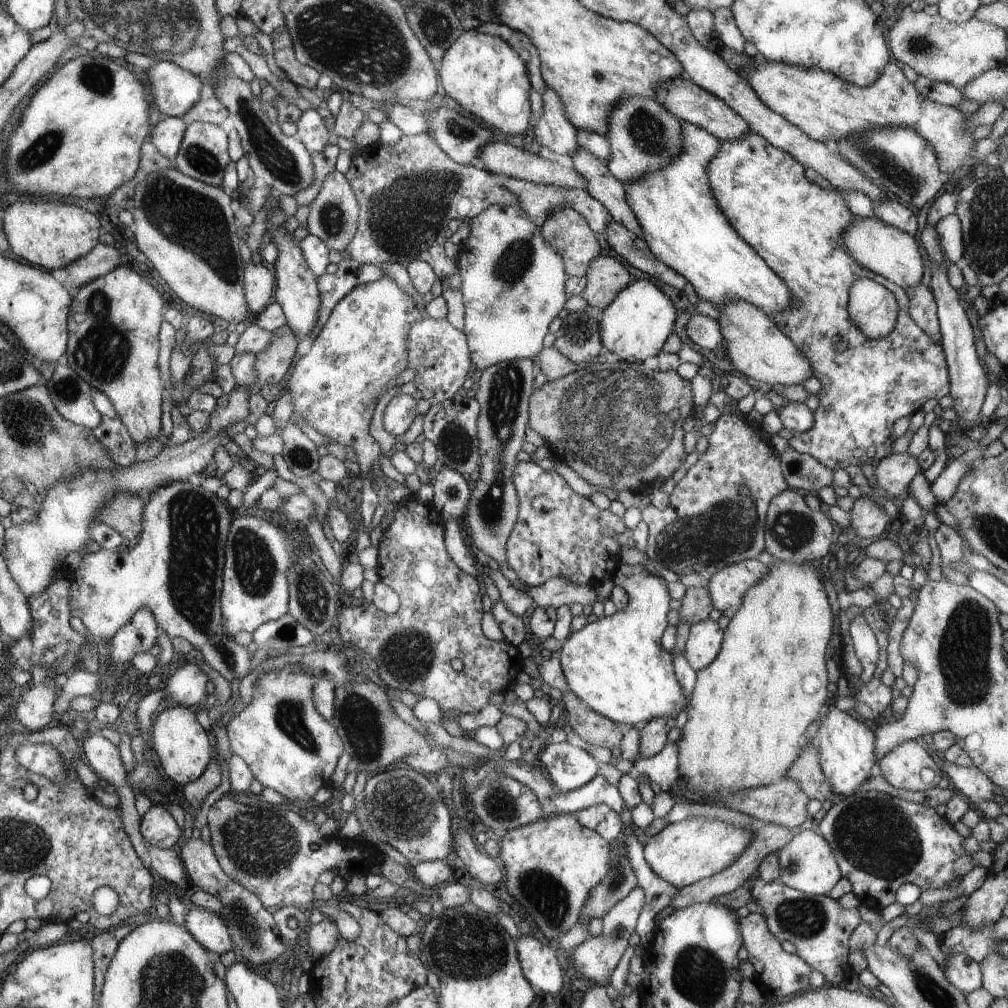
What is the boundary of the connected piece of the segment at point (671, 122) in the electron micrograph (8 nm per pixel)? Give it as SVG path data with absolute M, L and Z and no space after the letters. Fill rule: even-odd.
M630 98L618 104L610 114L610 126L605 138L612 148L607 168L622 183L668 166L672 158L684 150L683 122L655 99Z

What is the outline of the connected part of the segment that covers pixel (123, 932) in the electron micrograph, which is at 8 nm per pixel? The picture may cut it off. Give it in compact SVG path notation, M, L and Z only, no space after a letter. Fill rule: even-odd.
M134 920L128 924L121 925L117 930L112 929L110 932L97 934L96 937L92 938L92 941L90 941L96 964L96 998L101 994L108 964L112 961L118 944L140 923L141 921Z

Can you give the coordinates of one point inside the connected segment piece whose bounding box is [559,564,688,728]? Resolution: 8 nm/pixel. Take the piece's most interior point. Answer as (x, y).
(616, 666)

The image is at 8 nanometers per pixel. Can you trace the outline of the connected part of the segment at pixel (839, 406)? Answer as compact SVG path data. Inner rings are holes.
M750 132L750 134L744 134L742 138L738 140L719 140L720 150L716 154L716 158L712 160L712 164L708 166L708 180L712 184L712 192L716 196L716 204L720 206L720 210L724 210L724 216L730 220L732 226L736 228L736 231L739 232L740 236L758 252L759 256L764 258L764 262L768 262L776 274L780 276L791 287L792 290L792 304L790 308L792 310L782 310L778 314L772 314L769 318L798 346L798 349L808 358L810 366L812 366L812 372L814 372L814 377L818 378L822 383L822 390L817 395L818 400L820 401L820 406L814 410L814 424L808 432L802 434L793 434L792 438L788 440L790 448L799 454L808 454L813 458L816 458L820 464L830 468L832 471L838 471L840 469L845 470L848 466L872 466L876 468L876 464L882 460L882 458L888 457L892 454L892 426L896 420L906 416L912 416L914 413L922 408L922 406L930 399L936 398L940 399L944 396L949 395L950 392L950 378L948 371L948 364L946 363L946 358L944 355L944 350L941 348L941 345L937 342L934 342L930 335L910 318L908 314L908 308L910 308L910 298L908 298L907 292L900 286L897 286L895 283L890 282L886 278L874 274L872 270L860 266L860 262L856 262L856 258L852 258L852 254L848 254L848 250L844 248L844 232L848 230L848 226L852 226L856 222L856 216L852 214L852 210L848 210L848 202L844 202L844 198L840 196L840 191L831 191L825 190L820 186L811 182L809 173L804 169L804 166L788 154L784 150L779 150L778 147L774 147L767 139L762 138L758 134ZM860 278L870 278L874 280L876 284L884 286L887 290L890 290L897 299L897 304L899 306L898 319L896 324L894 324L894 330L886 336L886 338L880 338L880 340L872 340L872 338L866 338L858 326L854 326L852 318L850 318L850 312L848 312L848 302L850 302L850 288L856 280Z

